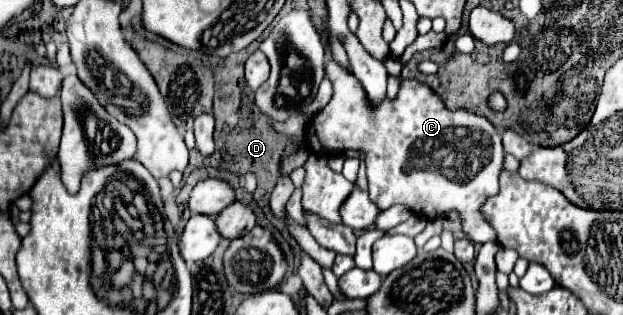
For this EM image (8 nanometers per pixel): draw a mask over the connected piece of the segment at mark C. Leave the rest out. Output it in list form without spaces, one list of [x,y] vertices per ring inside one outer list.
[[[326,61],[326,77],[332,83],[334,95],[330,103],[312,119],[306,143],[314,153],[332,153],[346,149],[360,149],[368,161],[368,187],[370,199],[380,207],[388,209],[396,203],[408,205],[416,215],[424,215],[428,219],[436,219],[450,209],[456,209],[462,215],[462,231],[474,243],[496,241],[496,233],[480,215],[480,205],[486,197],[498,193],[498,175],[502,171],[504,149],[500,141],[500,131],[484,117],[476,115],[468,109],[448,109],[440,95],[436,95],[428,85],[416,79],[402,79],[400,91],[394,99],[384,97],[378,105],[374,105],[362,87],[362,83],[338,61]]]

